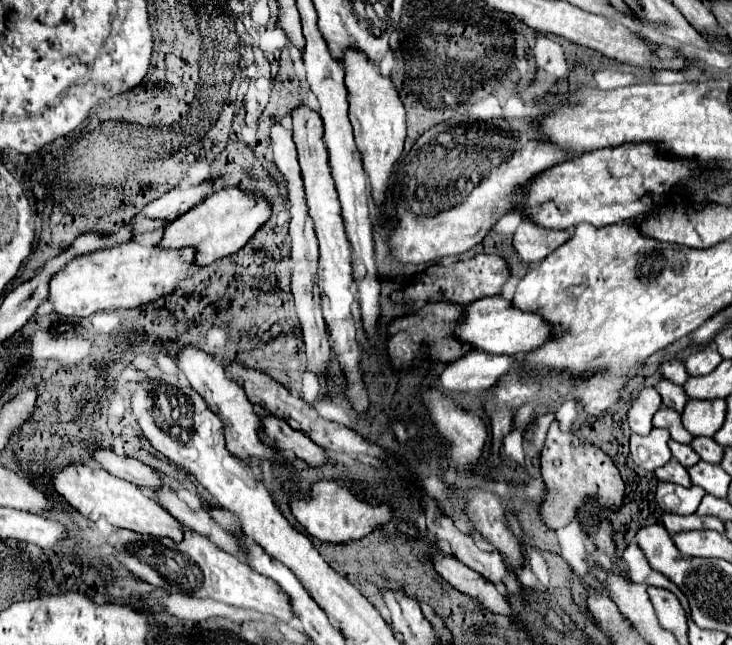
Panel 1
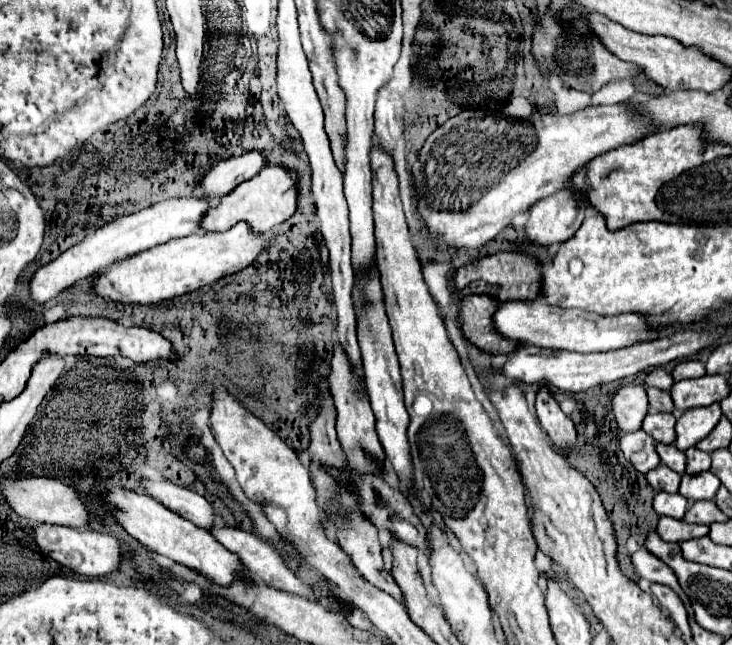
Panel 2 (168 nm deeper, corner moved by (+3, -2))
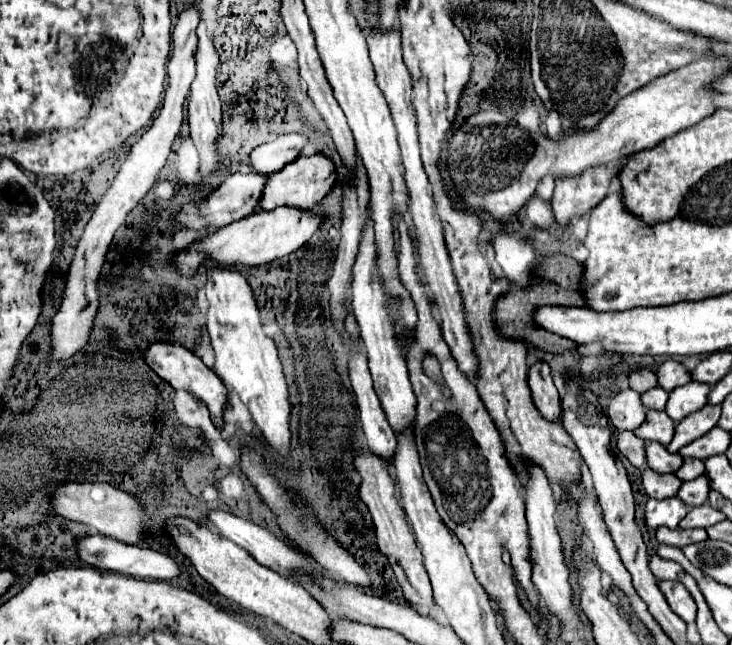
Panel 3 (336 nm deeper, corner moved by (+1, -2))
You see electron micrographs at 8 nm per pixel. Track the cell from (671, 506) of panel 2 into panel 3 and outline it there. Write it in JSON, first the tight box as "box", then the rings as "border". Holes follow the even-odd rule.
{"box":[645,497,687,529],"border":[[[679,497],[649,499],[647,507],[645,507],[645,521],[653,529],[657,529],[661,525],[675,529],[685,515],[687,515],[687,505]]]}

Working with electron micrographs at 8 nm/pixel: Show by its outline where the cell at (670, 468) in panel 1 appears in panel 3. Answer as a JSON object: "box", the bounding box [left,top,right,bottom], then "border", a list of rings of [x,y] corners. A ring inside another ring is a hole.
{"box":[643,467,681,499],"border":[[[649,467],[643,469],[643,487],[645,487],[645,493],[653,499],[667,499],[667,497],[673,497],[677,495],[679,487],[681,487],[681,479],[677,475],[671,475],[671,473],[657,473],[657,471],[651,471]]]}

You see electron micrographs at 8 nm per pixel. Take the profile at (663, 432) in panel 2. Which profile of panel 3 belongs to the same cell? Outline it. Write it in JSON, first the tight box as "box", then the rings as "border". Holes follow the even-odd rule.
{"box":[635,411,675,445],"border":[[[647,411],[647,419],[635,429],[635,435],[645,441],[659,441],[669,445],[675,433],[675,421],[665,411]]]}

